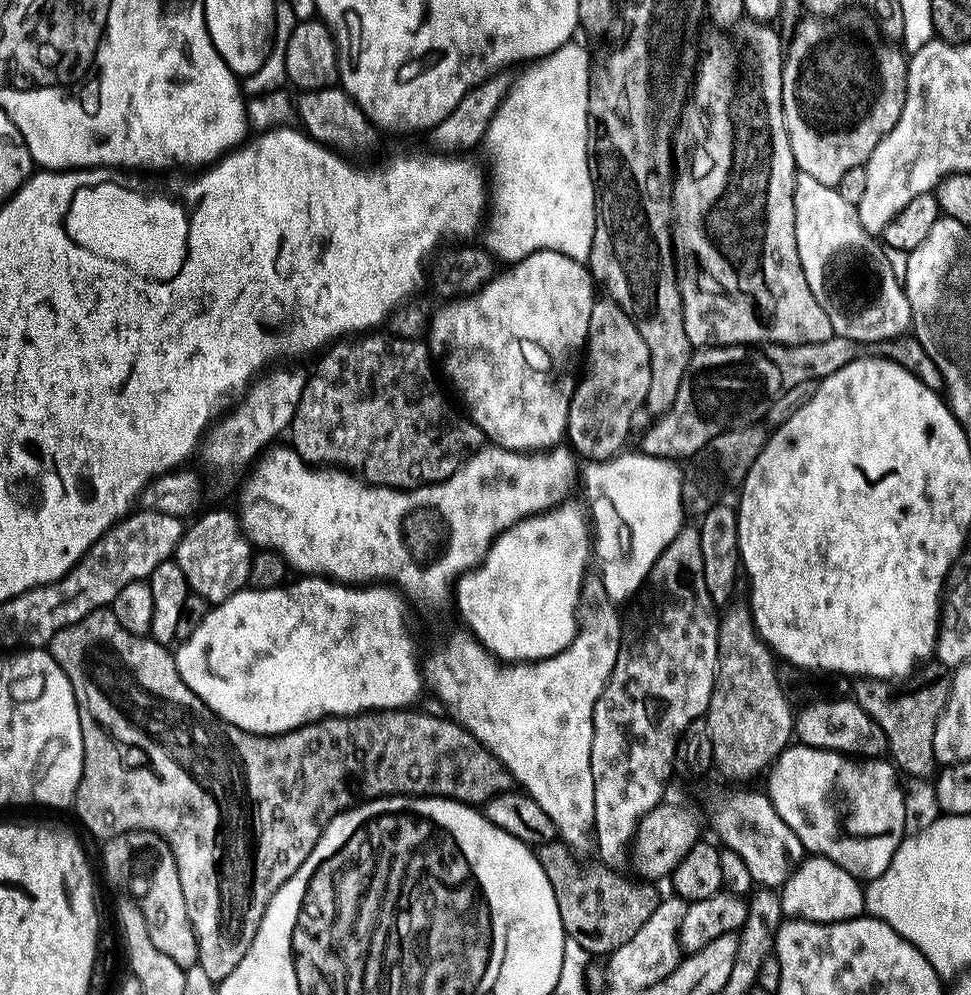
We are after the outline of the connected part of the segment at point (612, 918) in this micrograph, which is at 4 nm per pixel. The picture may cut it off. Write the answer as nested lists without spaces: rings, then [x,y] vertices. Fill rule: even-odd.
[[[559,839],[541,843],[538,855],[542,870],[546,870],[546,878],[550,878],[550,886],[554,886],[554,898],[558,898],[558,910],[562,914],[566,936],[577,941],[593,957],[607,957],[609,952],[618,950],[622,942],[630,942],[630,938],[642,930],[642,922],[654,914],[661,902],[661,893],[656,893],[651,883],[644,882],[639,885],[641,888],[635,888],[615,876],[612,873],[615,871],[603,863],[595,862],[589,868],[568,864],[570,849]]]

